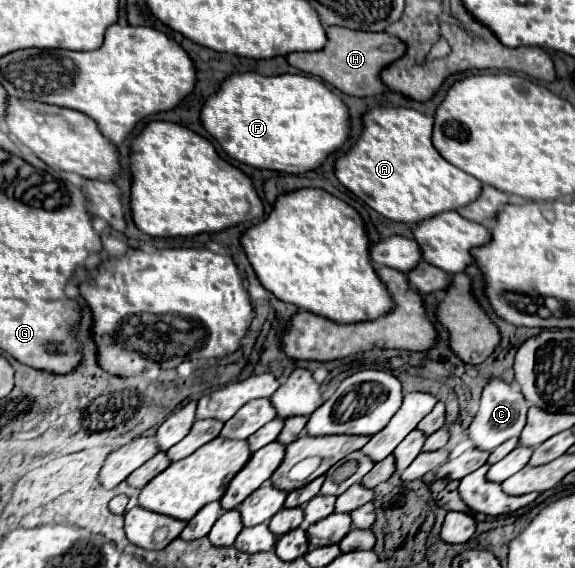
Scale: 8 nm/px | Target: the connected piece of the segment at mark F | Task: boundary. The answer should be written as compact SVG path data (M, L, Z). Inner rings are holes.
M232 74L204 104L202 124L230 158L284 174L320 168L350 138L348 106L320 78L304 74Z

